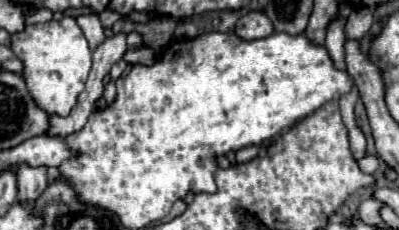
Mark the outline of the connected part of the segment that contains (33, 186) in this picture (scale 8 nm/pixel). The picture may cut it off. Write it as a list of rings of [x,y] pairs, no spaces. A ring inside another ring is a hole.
[[[19,164],[17,166],[17,180],[19,180],[19,200],[21,202],[35,202],[37,196],[47,188],[47,168],[45,166],[29,166],[29,164]]]

